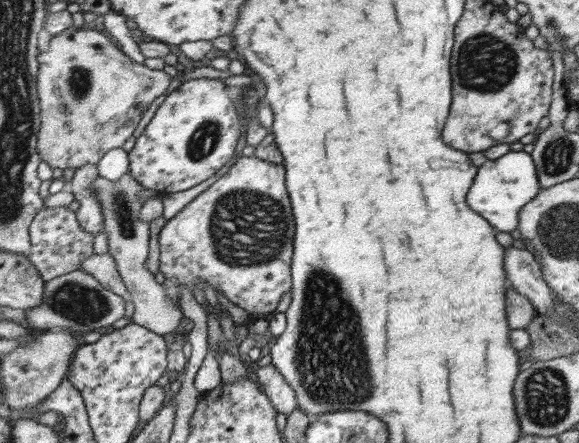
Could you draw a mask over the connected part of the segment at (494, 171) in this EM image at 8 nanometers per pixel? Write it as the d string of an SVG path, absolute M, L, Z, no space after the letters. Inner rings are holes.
M507 152L495 160L485 159L476 167L465 202L471 211L479 214L495 231L509 233L515 230L519 221L517 216L524 204L527 204L539 192L534 162L525 152Z

